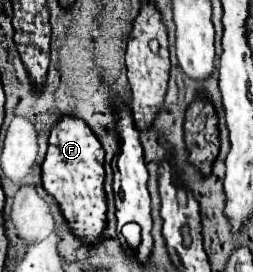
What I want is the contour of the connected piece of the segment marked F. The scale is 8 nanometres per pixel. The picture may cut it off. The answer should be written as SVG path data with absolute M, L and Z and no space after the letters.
M60 118L48 138L48 152L42 162L44 188L56 198L72 232L86 244L96 244L106 228L104 194L104 150L90 126L80 118Z

